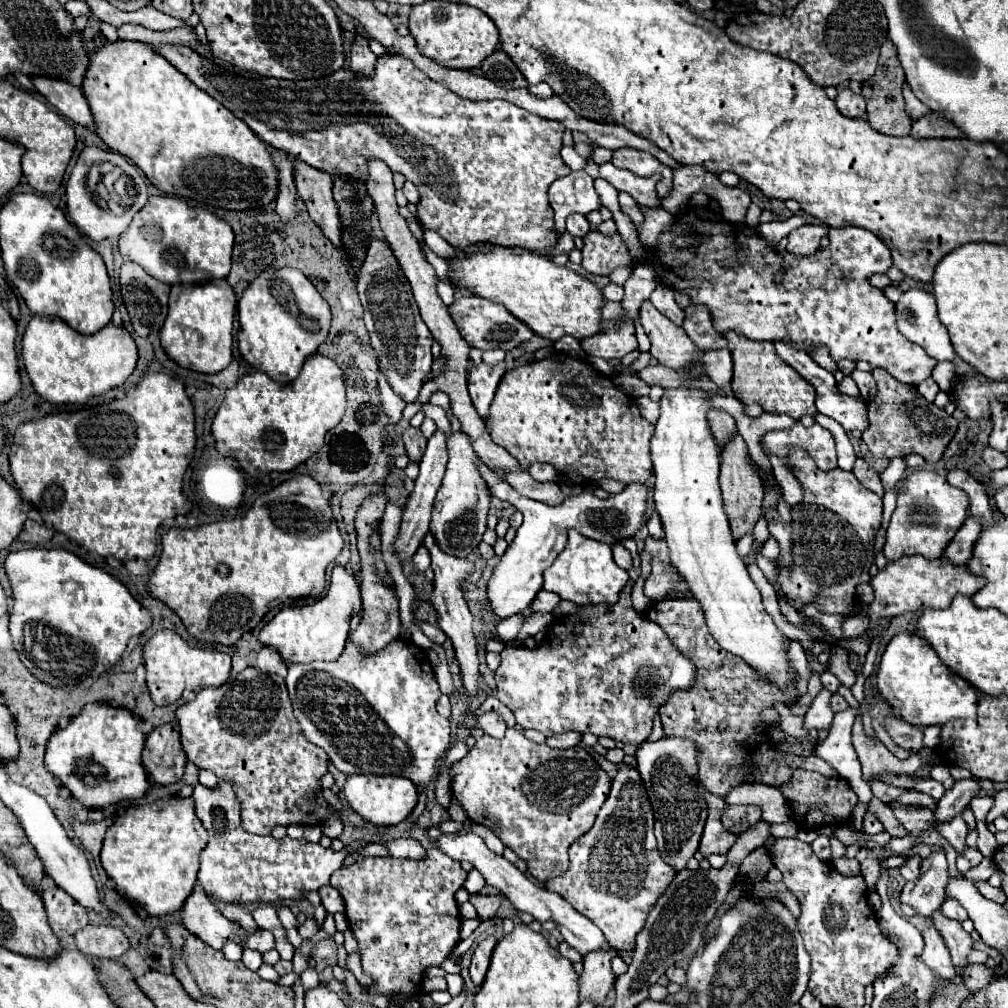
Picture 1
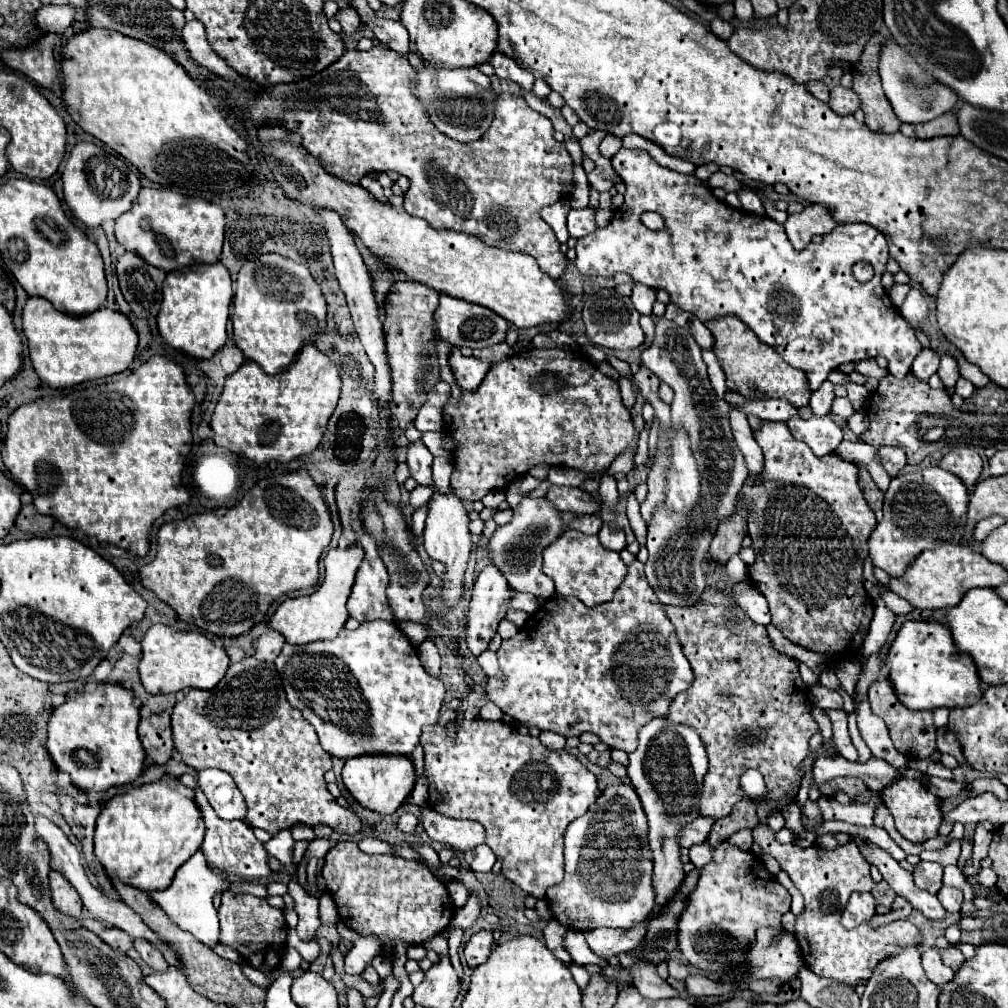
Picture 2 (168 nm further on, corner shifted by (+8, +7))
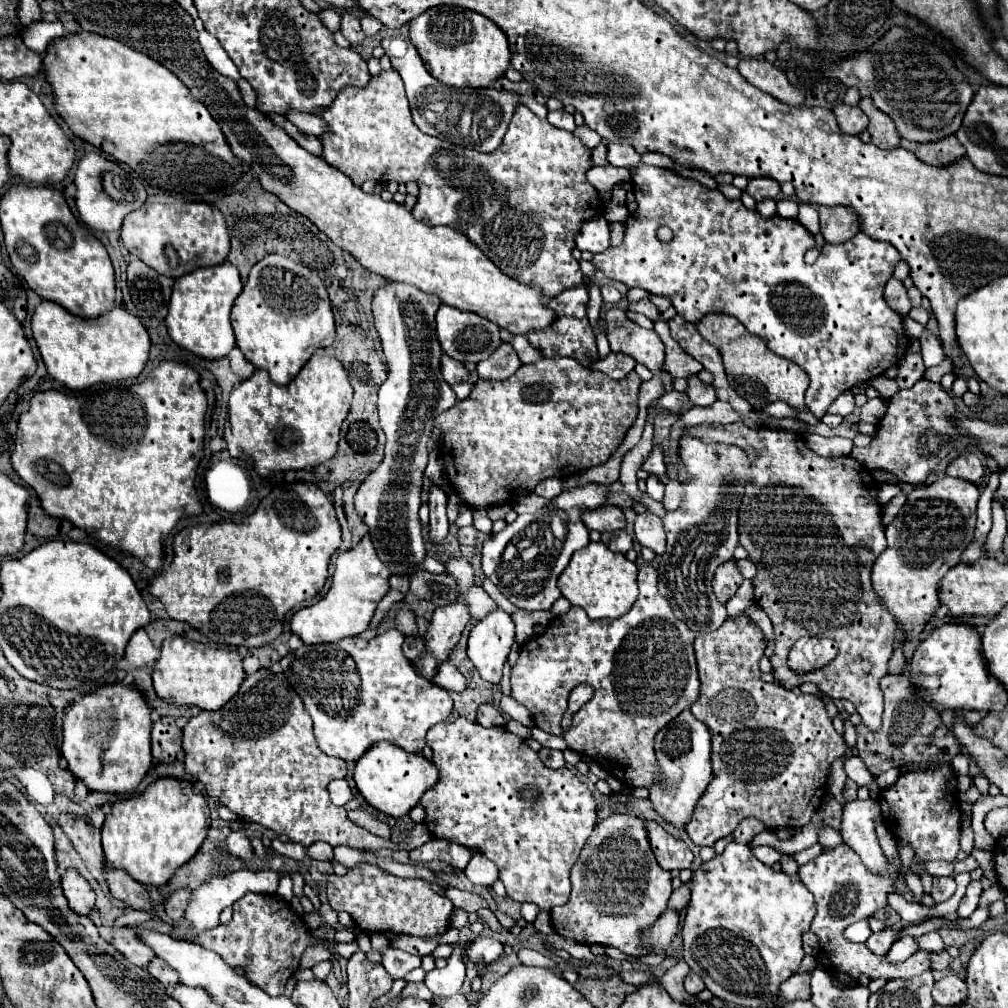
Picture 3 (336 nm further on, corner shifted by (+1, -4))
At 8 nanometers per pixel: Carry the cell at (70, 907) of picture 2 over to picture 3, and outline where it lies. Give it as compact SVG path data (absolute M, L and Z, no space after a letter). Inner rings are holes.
M68 869L62 875L62 889L64 889L64 895L66 895L72 911L76 911L80 915L90 915L90 911L94 909L96 893L90 887L90 883L76 869Z

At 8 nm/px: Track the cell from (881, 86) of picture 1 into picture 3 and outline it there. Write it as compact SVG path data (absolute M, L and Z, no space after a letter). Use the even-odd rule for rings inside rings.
M862 99L858 103L858 107L868 115L870 119L870 125L868 125L868 131L872 135L872 143L880 149L896 149L900 145L900 135L896 133L896 125L894 121L886 115L886 113L880 113L870 99Z

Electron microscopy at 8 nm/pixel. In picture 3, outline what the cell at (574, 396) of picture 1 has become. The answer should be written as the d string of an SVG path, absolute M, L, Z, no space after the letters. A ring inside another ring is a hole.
M552 357L534 365L522 365L506 381L478 379L472 393L436 417L442 431L444 475L460 499L472 509L488 509L520 499L552 475L566 475L574 469L586 469L608 461L610 453L622 443L624 431L638 415L638 389L642 379L636 371L622 381L612 381L600 371L582 367L572 357Z

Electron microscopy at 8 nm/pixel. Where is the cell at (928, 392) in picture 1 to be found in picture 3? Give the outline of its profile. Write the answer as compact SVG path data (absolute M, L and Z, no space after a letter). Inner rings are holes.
M924 329L924 333L920 335L920 345L922 345L922 359L924 359L924 365L926 367L934 367L934 365L940 365L944 361L944 349L942 349L942 343L940 339L930 333L928 329Z

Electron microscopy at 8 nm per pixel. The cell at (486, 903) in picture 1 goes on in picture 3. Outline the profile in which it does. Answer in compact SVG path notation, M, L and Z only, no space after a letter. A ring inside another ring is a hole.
M454 945L454 953L448 959L448 965L444 969L432 969L426 973L424 983L436 997L448 997L448 995L460 993L460 987L462 987L464 975L466 975L466 967L462 963L460 951L462 951L462 947Z

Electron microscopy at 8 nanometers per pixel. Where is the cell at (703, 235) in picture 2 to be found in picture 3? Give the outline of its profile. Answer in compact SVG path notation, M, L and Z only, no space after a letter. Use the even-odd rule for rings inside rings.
M640 163L636 169L634 169L634 193L636 193L636 203L638 203L638 209L626 219L626 235L624 235L624 241L620 247L608 247L604 253L598 253L594 255L592 263L596 265L596 269L604 271L606 277L614 279L614 281L620 281L628 287L642 287L646 289L648 293L654 293L654 295L664 295L672 301L672 305L676 307L678 315L682 315L686 321L692 321L692 323L698 323L700 317L708 315L708 313L726 313L726 315L732 315L736 317L750 333L762 337L768 347L780 355L780 357L786 357L790 361L794 361L796 365L800 365L808 377L810 377L810 387L806 391L806 405L808 409L818 417L822 419L822 415L826 415L828 407L836 401L838 395L842 395L844 391L850 391L852 387L860 385L860 383L868 383L872 381L874 377L880 377L888 367L896 365L904 353L908 351L908 335L904 331L904 323L902 323L902 317L892 311L882 293L884 293L884 285L886 281L892 277L892 271L896 267L896 263L900 261L900 253L888 245L886 241L876 241L872 237L868 237L866 233L858 233L856 237L852 237L850 241L846 243L840 243L840 245L830 245L830 243L824 243L822 249L820 249L820 255L818 259L808 265L804 261L804 253L812 247L816 247L816 241L814 241L814 235L804 227L800 225L798 219L784 219L780 215L774 215L774 217L762 217L758 211L754 209L746 209L742 205L740 199L726 199L718 189L706 189L704 185L700 185L698 181L692 181L692 179L682 179L678 175L674 175L672 171L668 169L660 169L660 167L648 167L644 163ZM660 225L666 225L672 229L674 233L674 239L668 241L668 243L662 243L656 239L656 229Z

